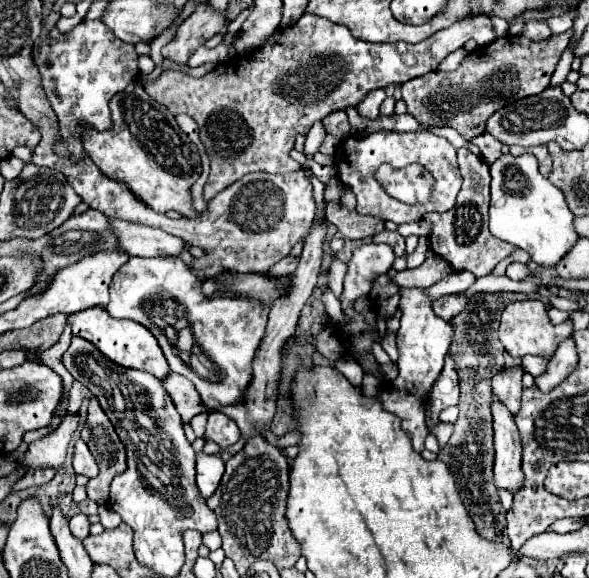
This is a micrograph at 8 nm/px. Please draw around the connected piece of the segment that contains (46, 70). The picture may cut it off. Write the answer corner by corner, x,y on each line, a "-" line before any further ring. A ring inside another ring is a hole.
83,20
67,32
65,40
43,40
35,64
41,72
43,88
61,126
61,142
57,142
55,148
57,154
71,156
73,160
85,158
87,154
81,146
81,124
93,124
97,130
111,128
107,106
111,96
121,92
139,76
137,52
133,44
119,40
101,20

